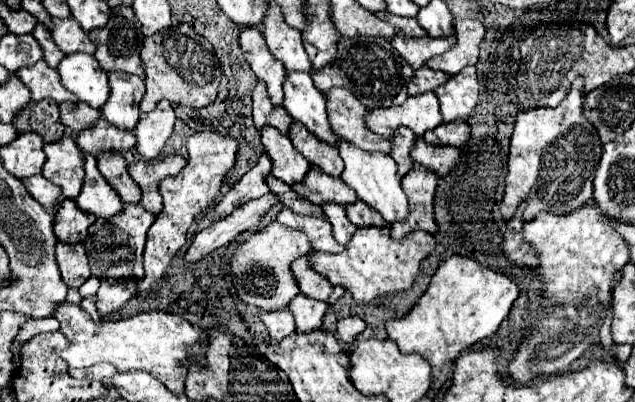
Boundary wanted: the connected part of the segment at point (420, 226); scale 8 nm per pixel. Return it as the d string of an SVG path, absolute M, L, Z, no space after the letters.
M424 166L412 168L412 172L408 172L408 176L402 178L402 188L410 202L410 214L408 220L392 224L390 236L394 240L402 240L406 234L414 230L424 230L430 234L436 234L440 230L434 220L436 186L438 176L434 172L428 172Z

